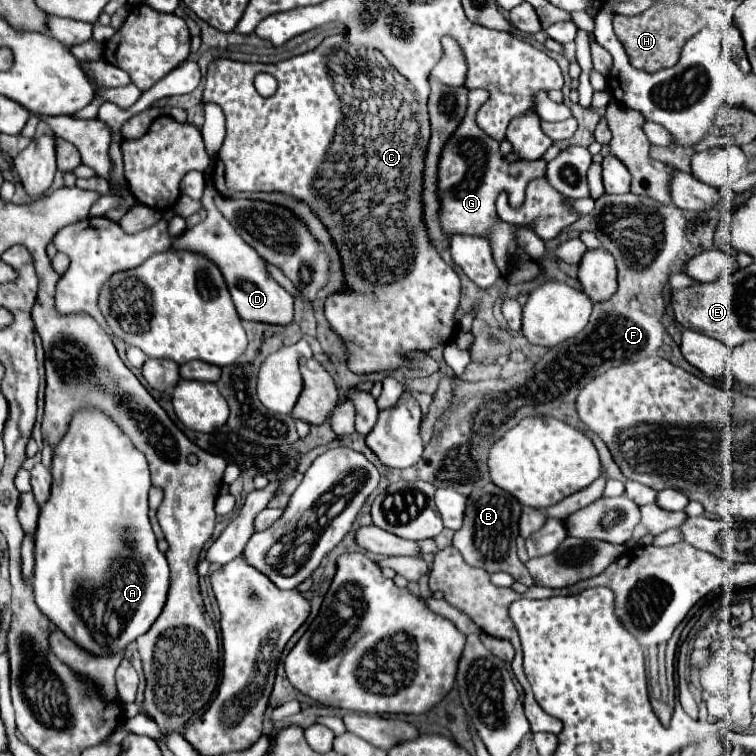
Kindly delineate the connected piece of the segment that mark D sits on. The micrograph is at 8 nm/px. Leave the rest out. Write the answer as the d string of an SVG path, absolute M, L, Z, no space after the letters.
M209 198L209 214L197 226L185 230L181 236L173 238L175 250L187 250L201 254L207 260L215 262L221 270L233 304L243 320L257 320L269 324L289 324L293 320L293 296L273 280L267 272L267 262L233 230L233 226L219 214L215 204Z

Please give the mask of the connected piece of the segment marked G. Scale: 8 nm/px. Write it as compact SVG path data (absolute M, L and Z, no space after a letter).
M471 90L467 112L457 126L457 130L445 142L441 156L439 156L439 170L437 170L437 196L439 196L439 224L443 234L467 234L467 236L483 236L491 242L493 258L497 268L507 274L513 262L513 254L517 248L517 230L521 226L503 222L497 216L495 200L501 190L507 194L514 194L517 202L524 201L527 185L535 178L545 174L545 160L535 162L505 162L499 154L499 142L483 134L475 124L475 112L479 106L489 98L489 90Z

